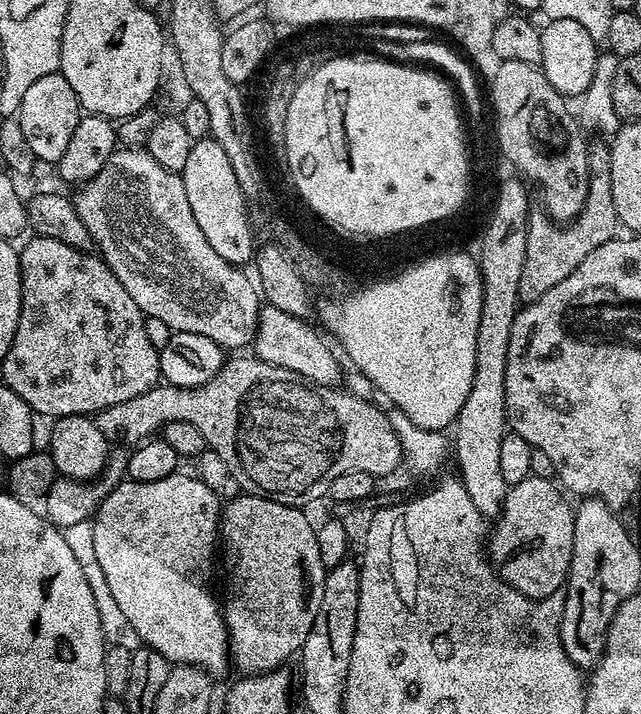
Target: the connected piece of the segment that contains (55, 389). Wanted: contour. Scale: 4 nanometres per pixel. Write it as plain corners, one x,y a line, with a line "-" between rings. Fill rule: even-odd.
33,235
32,241
25,248
19,249
20,254
20,281
22,282
22,306
18,326
14,330
14,338
8,353
3,356
4,376
2,382
10,390
18,394
23,402
26,402
32,411
41,416
88,416
106,410
106,406
118,406
118,402
127,402
129,398
138,398
138,394
146,394
150,389
161,383
160,354
159,351
146,338
146,326
144,325
145,314
134,302
126,287
122,286
115,274
107,267
99,255
88,250
81,250
74,246
68,246
66,242
58,242
58,238
46,238
45,236

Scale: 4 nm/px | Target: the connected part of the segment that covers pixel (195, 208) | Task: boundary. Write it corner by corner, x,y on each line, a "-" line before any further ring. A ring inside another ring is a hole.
211,138
195,141
182,177
186,199
210,246
226,262
237,266
251,265
258,243
252,237
254,225
249,219
248,204
244,200
242,186
238,186
238,174
234,174
234,166
230,166
230,158
226,158
226,150

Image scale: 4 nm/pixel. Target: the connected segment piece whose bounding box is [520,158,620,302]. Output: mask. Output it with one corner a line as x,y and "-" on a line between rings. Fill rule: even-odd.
606,158
589,159
588,193
586,202
576,219
560,223
543,211
533,211
528,217
526,234
526,262
522,266
520,279
521,301
531,302
542,298
546,290
558,286
562,278
574,274
581,262
586,262
586,254
598,250
606,242
617,239
620,219
614,210
614,190
610,190
610,162

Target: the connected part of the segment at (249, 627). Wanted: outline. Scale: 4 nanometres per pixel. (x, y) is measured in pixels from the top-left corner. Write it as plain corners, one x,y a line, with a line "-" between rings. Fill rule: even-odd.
239,494
229,505
225,505
221,515
221,537
222,542
226,544
226,560
228,562
228,570
230,572
230,590
222,606
224,614
224,622
227,626
229,636
229,657
233,669
240,672
239,675
255,676
263,672
275,671
279,669
291,655
297,655
303,648
305,639
309,636
310,630
313,628
314,619
318,616
318,609
322,604
322,593
325,590
325,578
328,570
322,562
322,556
318,549
318,540
316,536
316,528
314,524
308,520
303,513
303,509
295,505
274,502
272,499
264,499
261,496
250,496
247,494

